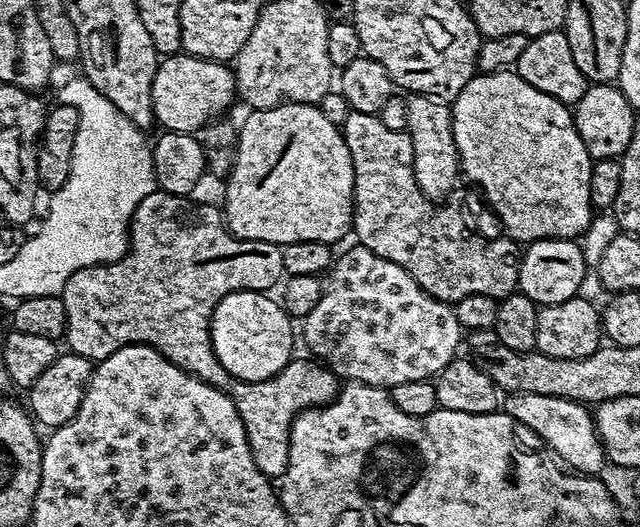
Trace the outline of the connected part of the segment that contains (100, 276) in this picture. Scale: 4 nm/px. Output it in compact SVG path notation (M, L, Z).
M155 189L152 193L148 193L148 197L144 197L144 201L140 201L140 205L136 205L136 213L130 218L130 245L123 259L118 259L114 263L101 263L95 267L88 269L80 269L76 273L72 273L72 277L68 277L68 281L64 285L61 293L61 299L64 303L64 310L67 313L66 331L64 343L67 343L69 350L75 355L83 355L85 359L91 361L101 361L109 357L112 353L116 353L125 347L131 347L133 343L145 343L148 347L155 347L168 361L172 361L172 365L176 365L180 369L184 369L190 375L195 375L200 381L204 381L213 387L219 387L225 391L227 395L233 399L236 405L236 413L240 413L240 421L244 421L244 429L248 437L248 445L252 457L256 461L256 465L268 477L281 477L285 475L288 469L288 453L290 452L290 430L294 424L294 418L301 411L307 411L309 407L325 407L326 404L332 402L338 396L340 390L340 380L329 367L321 362L315 361L313 358L298 359L291 358L280 373L276 373L272 378L265 379L259 383L245 383L242 379L236 379L228 373L228 369L224 369L224 365L220 365L220 361L216 357L216 349L210 340L210 322L214 316L216 305L220 305L220 301L224 297L228 297L237 291L261 291L269 292L269 287L277 288L283 282L286 270L284 269L284 257L282 256L282 247L277 243L269 243L268 241L256 241L255 239L238 239L235 235L231 235L229 227L226 226L226 220L223 212L218 211L210 203L197 203L197 198L187 197L185 195L173 195L161 189Z

